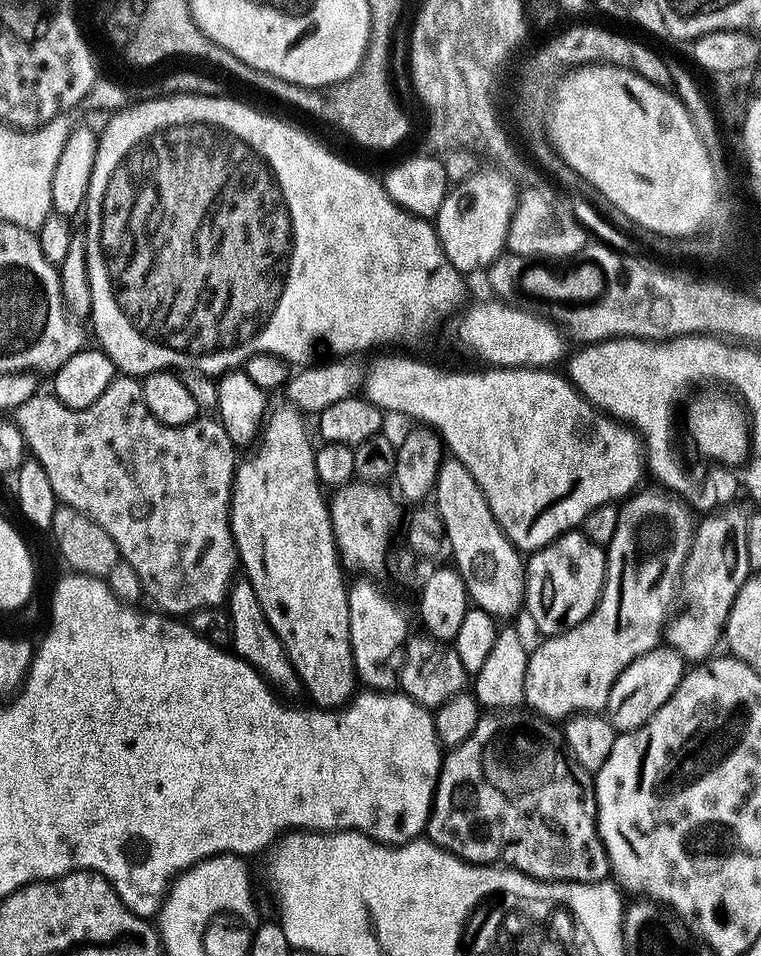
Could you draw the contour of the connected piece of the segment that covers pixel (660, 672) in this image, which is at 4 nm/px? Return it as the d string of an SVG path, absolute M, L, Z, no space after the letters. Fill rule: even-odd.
M657 646L647 654L634 658L634 662L630 662L630 666L626 666L622 674L618 674L610 690L606 716L616 732L638 730L638 726L645 724L669 700L685 671L684 658L673 648Z

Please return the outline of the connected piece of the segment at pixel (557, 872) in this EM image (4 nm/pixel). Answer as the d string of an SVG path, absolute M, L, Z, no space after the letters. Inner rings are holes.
M488 710L481 715L477 725L474 726L473 733L456 748L451 749L447 753L448 757L443 757L442 763L438 768L438 775L436 777L436 792L430 798L430 811L428 814L428 827L426 829L427 839L431 840L433 844L439 846L439 848L446 849L450 854L454 854L458 859L465 860L467 864L475 864L477 866L496 866L504 865L509 869L523 872L526 876L531 876L533 881L536 882L551 882L553 880L560 880L561 882L578 882L579 884L596 884L598 881L605 879L609 875L610 869L608 867L608 855L604 849L604 843L602 838L598 834L598 826L596 825L596 786L594 783L593 773L586 771L582 766L572 759L569 755L568 749L564 743L564 733L553 721L548 717L539 715L531 710Z

